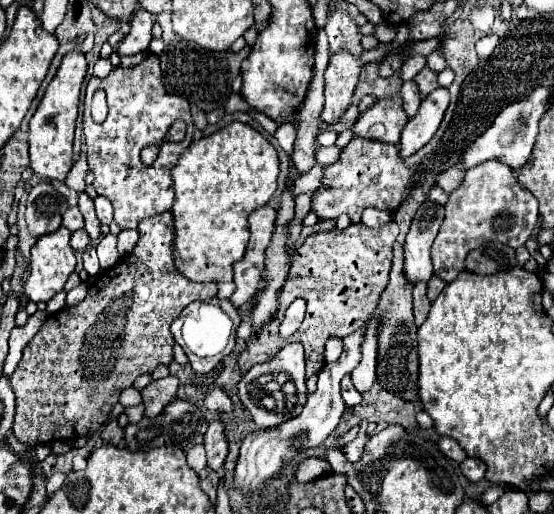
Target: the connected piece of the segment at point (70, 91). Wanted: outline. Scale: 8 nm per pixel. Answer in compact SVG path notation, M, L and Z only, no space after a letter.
M70 51L62 59L62 65L58 67L58 73L54 75L52 83L46 89L46 95L42 97L36 113L30 119L30 167L38 177L58 179L64 181L66 173L72 165L72 141L74 141L74 129L76 129L76 117L78 117L78 101L80 101L80 89L82 81L86 77L86 59L82 51Z

